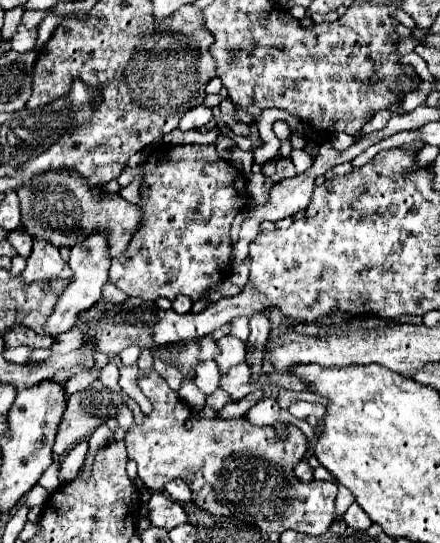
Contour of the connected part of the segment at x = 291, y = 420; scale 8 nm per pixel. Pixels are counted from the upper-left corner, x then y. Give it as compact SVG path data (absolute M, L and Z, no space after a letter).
M265 384L263 386L263 400L259 400L245 416L257 424L257 426L273 426L275 422L285 422L299 428L306 436L308 442L314 437L314 429L303 419L295 418L289 413L289 410L281 410L277 404L277 394L281 392L279 386L275 384Z

